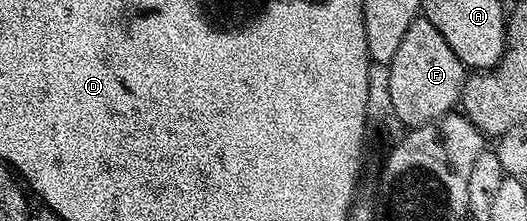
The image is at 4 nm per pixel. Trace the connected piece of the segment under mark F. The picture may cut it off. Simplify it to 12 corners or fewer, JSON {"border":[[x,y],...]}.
{"border":[[416,16],[389,65],[394,119],[410,130],[460,103],[463,64]]}

